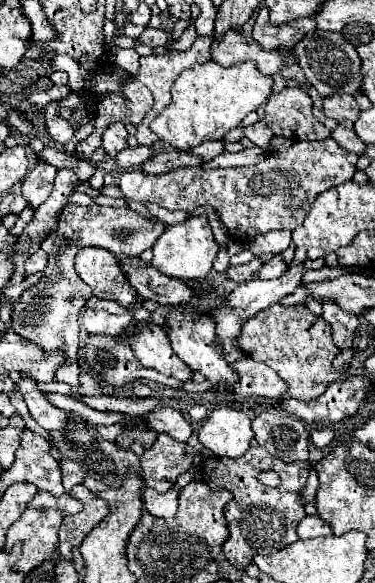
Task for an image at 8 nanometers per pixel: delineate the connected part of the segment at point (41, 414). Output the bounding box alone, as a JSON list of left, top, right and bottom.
[17,373,67,431]

